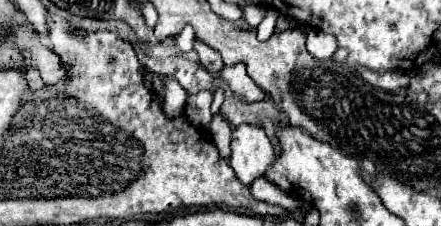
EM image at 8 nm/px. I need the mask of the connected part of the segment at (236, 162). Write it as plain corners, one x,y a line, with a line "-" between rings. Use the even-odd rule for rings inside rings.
242,124
232,134
230,166
242,184
252,184
254,178
276,162
276,152
262,126

